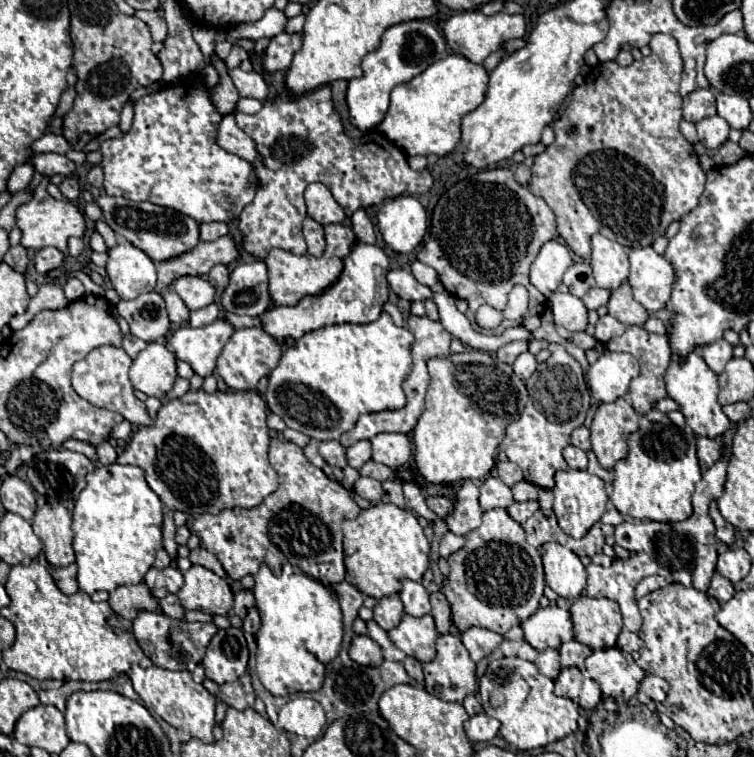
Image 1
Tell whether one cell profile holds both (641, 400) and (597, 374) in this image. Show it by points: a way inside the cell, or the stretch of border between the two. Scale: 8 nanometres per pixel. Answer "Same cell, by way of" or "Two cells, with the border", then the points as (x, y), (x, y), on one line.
Two cells, with the border (607, 350), (613, 352), (629, 353), (638, 360), (640, 366), (640, 374), (630, 383), (630, 388), (627, 397)

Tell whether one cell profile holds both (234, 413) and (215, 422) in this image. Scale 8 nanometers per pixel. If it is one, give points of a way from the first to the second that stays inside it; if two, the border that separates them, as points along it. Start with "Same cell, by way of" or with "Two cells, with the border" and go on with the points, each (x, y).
Same cell, by way of (234, 427)

